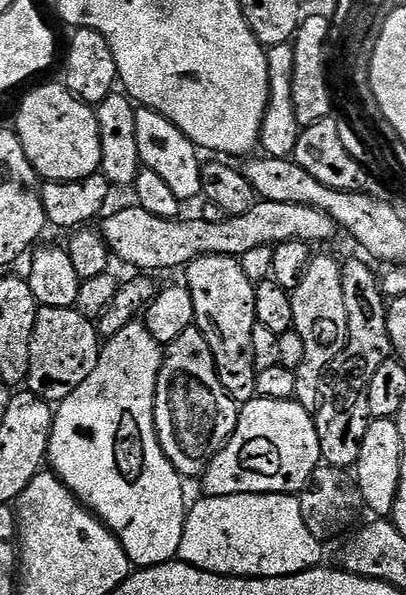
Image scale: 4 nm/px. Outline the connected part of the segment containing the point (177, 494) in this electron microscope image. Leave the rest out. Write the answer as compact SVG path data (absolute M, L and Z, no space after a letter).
M134 321L127 324L115 337L111 337L101 348L101 356L95 365L95 370L91 372L91 377L75 389L64 401L56 404L55 414L53 416L53 428L50 431L49 451L47 456L48 466L54 475L57 475L63 481L69 492L74 495L88 509L92 511L98 519L104 523L107 529L123 545L127 553L130 564L134 568L144 569L147 567L158 567L164 563L172 563L177 559L179 553L179 541L183 541L183 529L185 528L185 517L187 514L187 502L185 503L185 487L183 477L171 465L171 461L163 453L161 443L157 440L157 430L153 424L153 402L157 392L157 378L161 368L161 357L163 354L162 344L159 344L147 333L144 322Z

